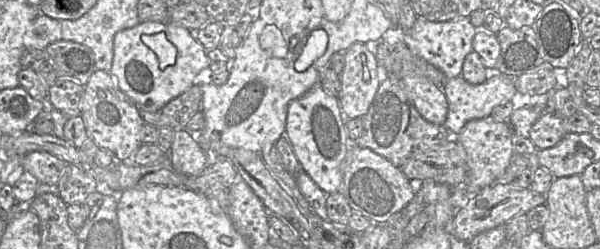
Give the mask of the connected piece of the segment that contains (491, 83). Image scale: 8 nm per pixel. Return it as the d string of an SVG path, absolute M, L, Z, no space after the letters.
M496 68L490 70L490 76L484 83L478 85L468 83L462 76L447 78L443 86L448 103L448 114L444 125L451 135L459 134L468 121L491 116L497 106L511 103L517 92L515 79L502 74Z

